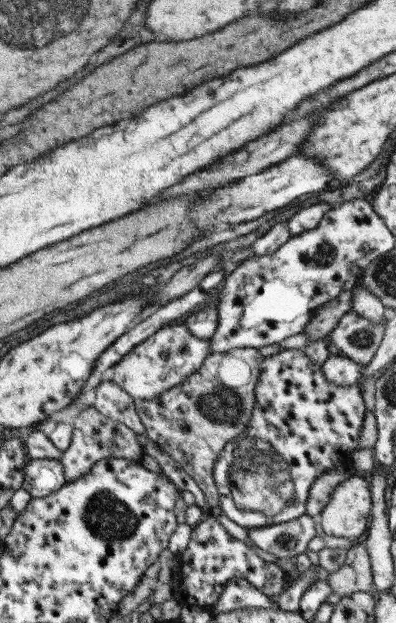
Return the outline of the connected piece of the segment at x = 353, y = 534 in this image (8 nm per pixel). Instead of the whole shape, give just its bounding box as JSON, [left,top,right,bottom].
[318,475,370,540]

